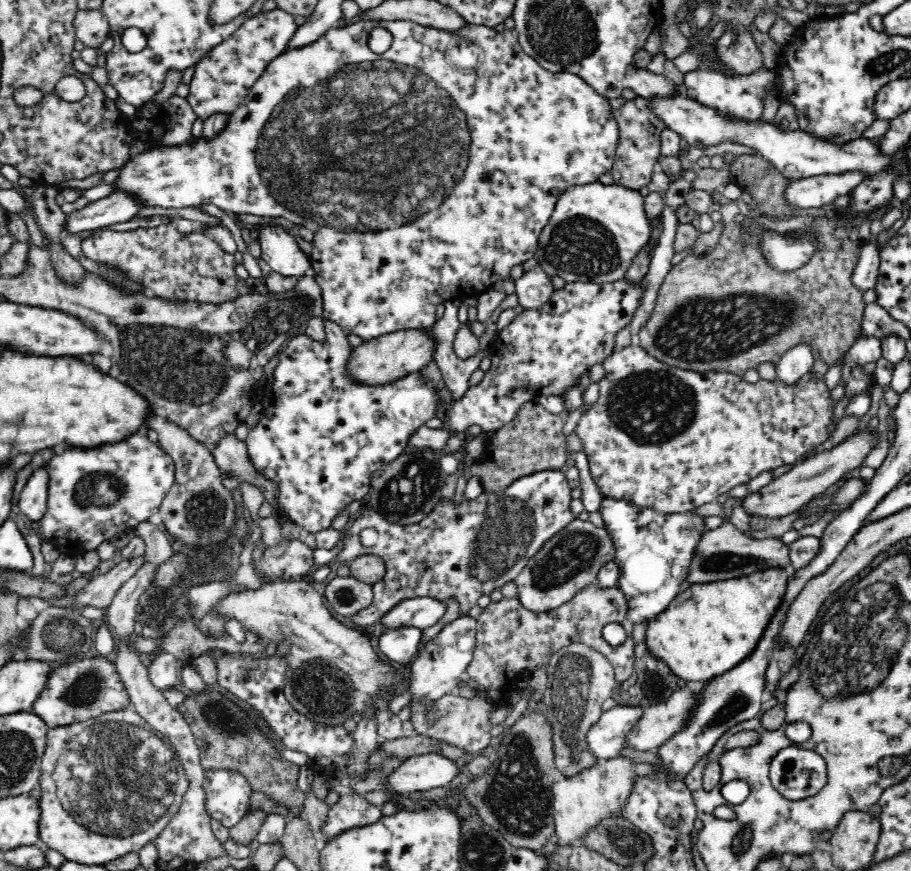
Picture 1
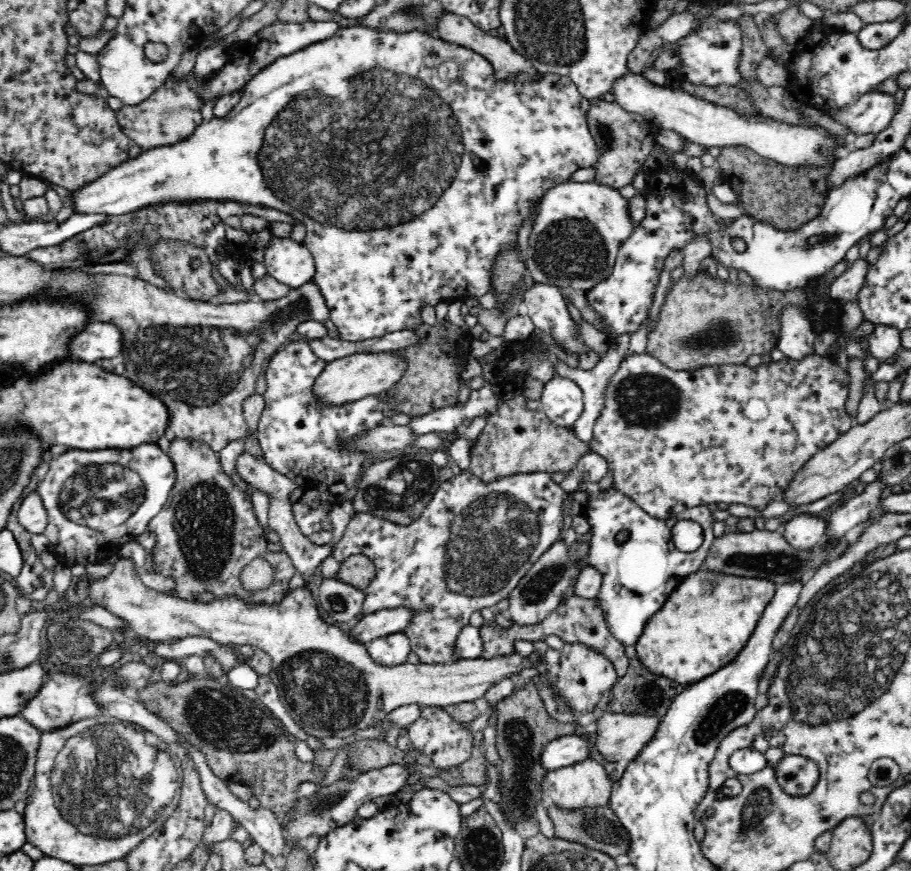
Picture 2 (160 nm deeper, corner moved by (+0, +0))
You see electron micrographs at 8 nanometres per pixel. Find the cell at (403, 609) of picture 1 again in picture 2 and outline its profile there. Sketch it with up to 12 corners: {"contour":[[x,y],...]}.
{"contour":[[406,607],[359,616],[346,633],[367,644],[402,632],[412,611]]}

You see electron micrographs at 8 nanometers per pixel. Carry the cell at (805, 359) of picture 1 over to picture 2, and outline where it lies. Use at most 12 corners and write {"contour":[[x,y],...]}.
{"contour":[[803,311],[778,314],[777,348],[792,360],[813,351],[816,330]]}

